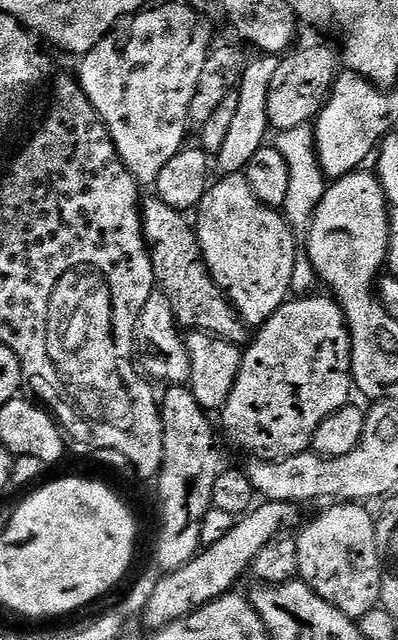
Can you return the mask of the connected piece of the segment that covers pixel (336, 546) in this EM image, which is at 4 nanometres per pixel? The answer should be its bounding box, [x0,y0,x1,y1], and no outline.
[295,502,382,618]

